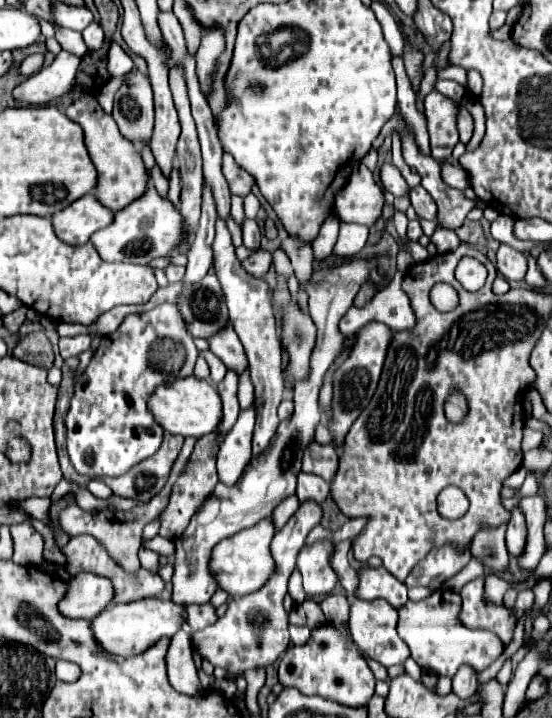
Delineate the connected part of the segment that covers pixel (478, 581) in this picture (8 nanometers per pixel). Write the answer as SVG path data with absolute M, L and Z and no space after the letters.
M475 578L463 586L459 592L463 598L463 610L461 610L461 622L467 628L485 628L493 630L501 642L509 644L515 628L515 614L495 602L489 602L485 598L485 578Z

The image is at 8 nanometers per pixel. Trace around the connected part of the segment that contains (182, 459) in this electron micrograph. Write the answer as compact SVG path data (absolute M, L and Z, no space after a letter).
M185 438L185 444L181 448L181 454L177 456L177 462L173 464L171 468L171 476L167 480L167 486L155 496L151 498L145 506L137 506L137 508L131 508L131 510L111 510L111 508L105 508L105 510L81 510L79 506L71 504L67 508L63 508L59 512L59 528L67 534L67 536L77 536L77 534L91 534L93 538L97 538L97 542L101 542L101 546L105 546L105 550L109 552L109 556L113 556L113 560L123 568L123 570L129 570L131 574L137 572L141 566L139 566L139 558L137 558L137 550L141 546L141 530L147 522L155 520L159 516L159 512L167 506L169 502L169 494L171 494L171 488L177 480L177 476L181 474L181 470L185 468L187 460L189 460L189 454L193 452L193 444L195 440L193 438Z

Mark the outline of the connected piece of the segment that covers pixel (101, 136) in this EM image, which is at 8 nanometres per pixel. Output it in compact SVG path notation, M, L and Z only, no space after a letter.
M91 94L81 96L81 100L77 100L75 104L71 104L65 114L67 114L69 120L77 122L83 128L87 152L91 156L91 162L97 168L95 198L105 208L109 208L113 212L125 208L129 202L133 202L135 198L139 198L145 192L145 188L147 188L145 166L143 166L143 160L141 160L139 152L135 150L135 146L121 136L115 120L113 120L113 116L105 114L101 110L101 106L97 104L95 96L91 96Z

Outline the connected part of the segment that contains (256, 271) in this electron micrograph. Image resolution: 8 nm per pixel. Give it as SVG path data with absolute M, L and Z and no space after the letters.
M257 250L247 260L243 260L243 268L255 278L263 278L269 266L271 266L271 254L265 250Z

